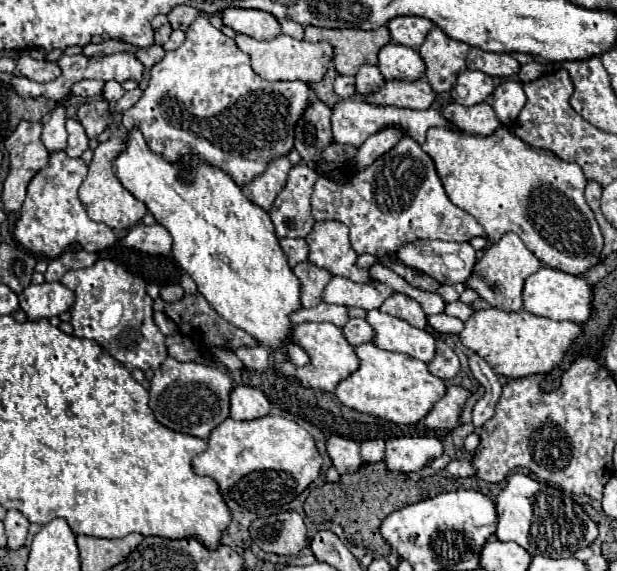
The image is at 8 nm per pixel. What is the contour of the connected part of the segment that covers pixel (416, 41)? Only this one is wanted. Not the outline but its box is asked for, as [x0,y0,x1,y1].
[387,16,431,48]

